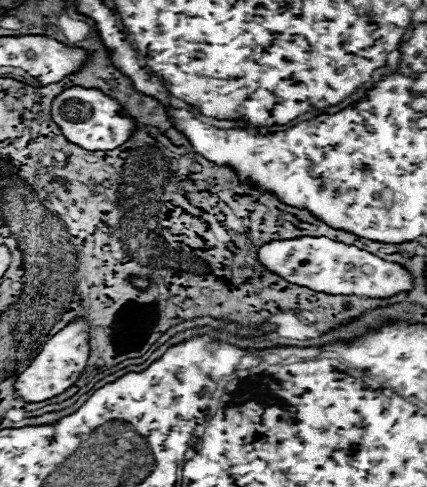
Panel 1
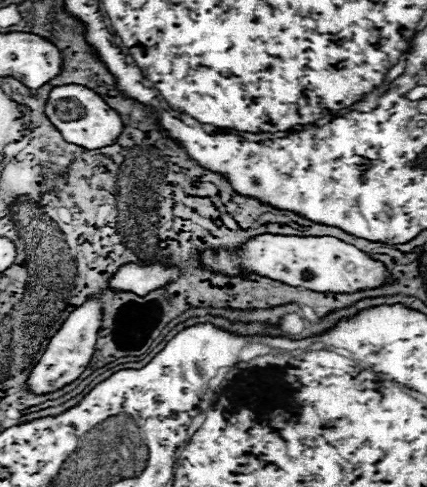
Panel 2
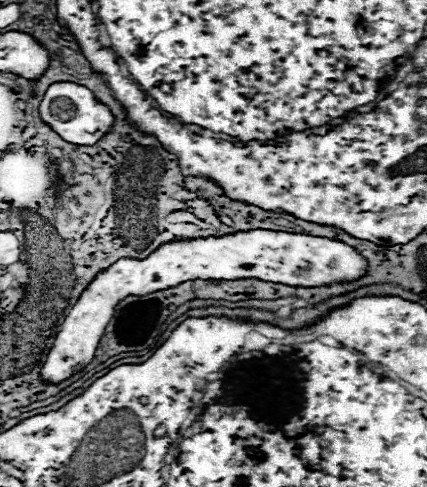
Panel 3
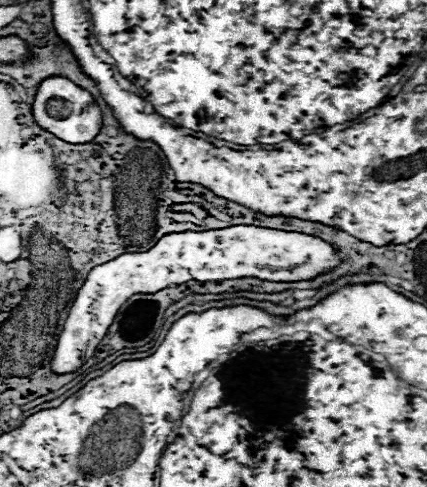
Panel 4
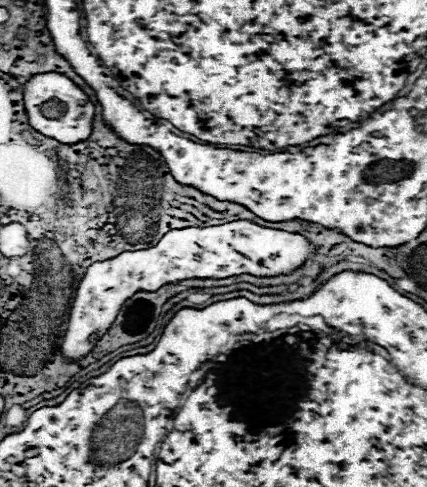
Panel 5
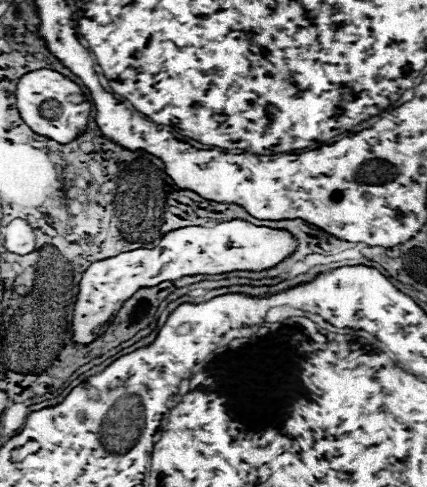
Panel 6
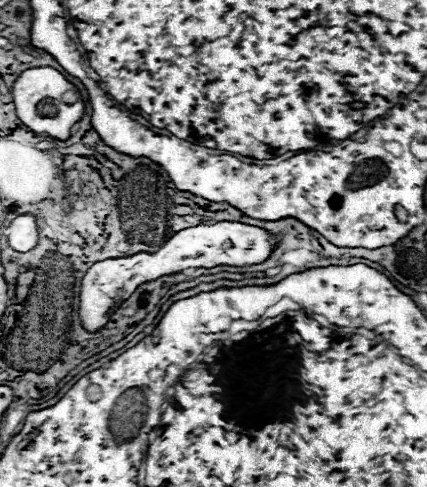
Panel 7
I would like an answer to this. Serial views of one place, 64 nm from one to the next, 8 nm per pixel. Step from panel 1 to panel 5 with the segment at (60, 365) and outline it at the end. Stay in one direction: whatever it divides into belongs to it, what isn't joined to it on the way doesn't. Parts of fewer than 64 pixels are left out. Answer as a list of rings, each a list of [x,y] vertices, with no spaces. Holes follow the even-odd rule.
[[[238,220],[238,222],[228,222],[220,226],[210,226],[210,228],[182,228],[182,230],[170,230],[162,236],[162,240],[148,248],[148,250],[136,250],[136,252],[122,252],[116,258],[104,260],[104,262],[94,262],[78,288],[78,298],[74,298],[72,304],[72,316],[68,318],[68,328],[60,346],[60,352],[64,358],[78,362],[84,356],[90,354],[90,350],[96,346],[96,342],[106,334],[114,318],[118,316],[122,304],[134,296],[136,292],[154,292],[166,284],[176,284],[188,278],[228,278],[228,276],[238,276],[238,274],[252,274],[252,276],[280,276],[280,274],[292,274],[296,268],[300,268],[304,262],[314,260],[316,246],[308,242],[302,234],[286,232],[286,230],[274,230],[274,228],[264,228],[258,224],[252,224],[248,220]]]

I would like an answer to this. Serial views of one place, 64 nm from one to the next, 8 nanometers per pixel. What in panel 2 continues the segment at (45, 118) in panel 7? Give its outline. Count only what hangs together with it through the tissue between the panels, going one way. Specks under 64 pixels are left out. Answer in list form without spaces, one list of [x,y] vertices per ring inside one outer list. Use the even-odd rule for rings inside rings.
[[[66,84],[66,86],[56,86],[50,92],[50,98],[46,102],[46,116],[48,120],[58,128],[62,138],[70,144],[82,146],[86,150],[96,150],[104,148],[108,144],[114,144],[124,130],[124,122],[120,114],[110,108],[104,98],[90,88],[78,86],[78,84]]]

